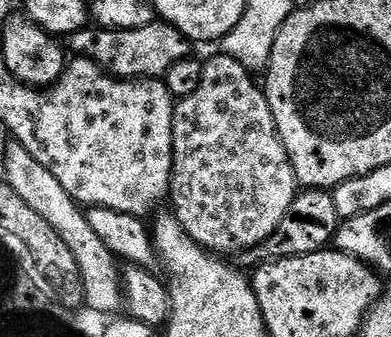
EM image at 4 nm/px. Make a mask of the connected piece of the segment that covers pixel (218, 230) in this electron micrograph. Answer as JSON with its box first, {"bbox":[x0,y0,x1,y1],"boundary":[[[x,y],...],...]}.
{"bbox":[169,55,299,255],"boundary":[[[219,55],[219,57],[211,58],[209,62],[206,60],[201,71],[201,82],[195,89],[195,93],[180,98],[173,110],[173,178],[169,188],[169,197],[171,202],[173,201],[174,209],[172,212],[176,214],[177,222],[187,231],[187,235],[193,240],[194,245],[199,245],[202,249],[214,251],[219,255],[225,255],[221,253],[236,255],[244,253],[246,249],[253,249],[256,245],[261,245],[272,235],[275,227],[279,227],[279,223],[283,223],[287,211],[293,205],[293,200],[299,195],[297,176],[277,134],[275,115],[271,115],[271,107],[265,98],[264,88],[259,84],[258,78],[256,81],[252,75],[254,74],[246,68],[244,63],[230,56]]]}

